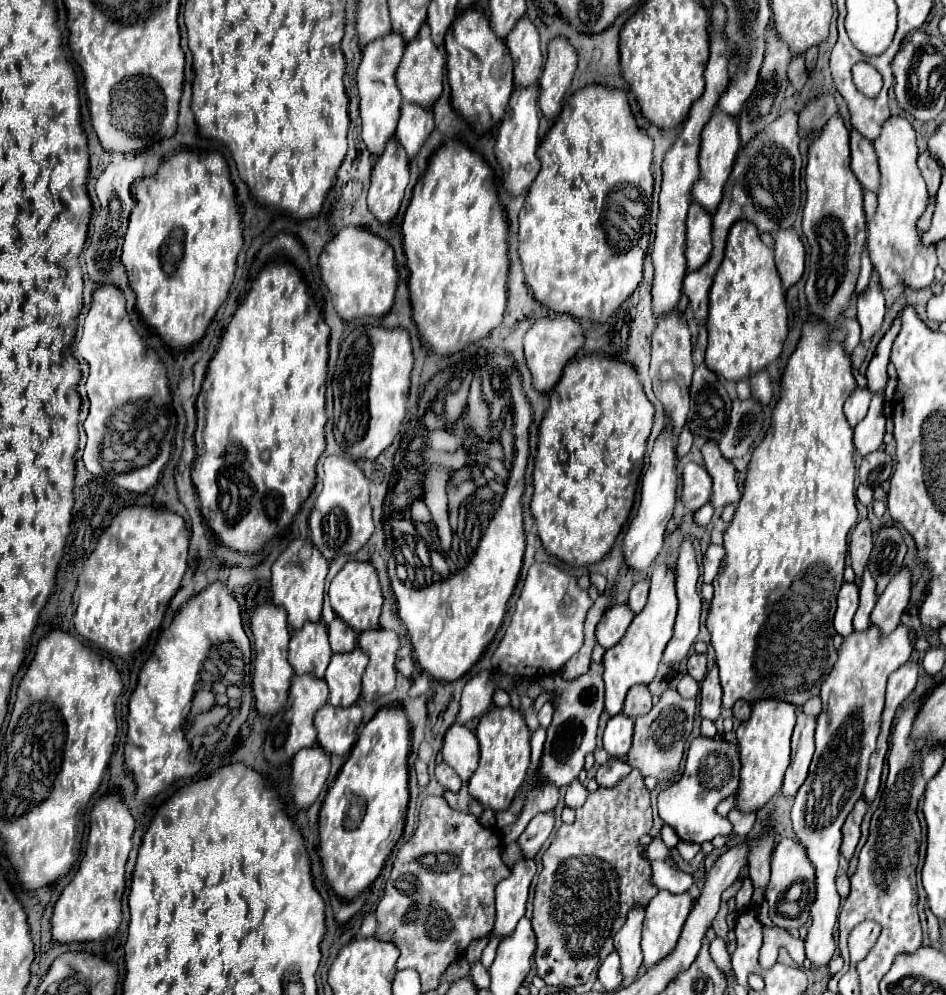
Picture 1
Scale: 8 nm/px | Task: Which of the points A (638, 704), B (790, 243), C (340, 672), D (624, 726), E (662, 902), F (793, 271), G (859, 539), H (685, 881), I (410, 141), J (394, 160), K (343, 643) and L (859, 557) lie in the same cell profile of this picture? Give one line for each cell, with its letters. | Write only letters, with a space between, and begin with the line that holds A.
A
B F
C
D
E
G L
H
I
J
K

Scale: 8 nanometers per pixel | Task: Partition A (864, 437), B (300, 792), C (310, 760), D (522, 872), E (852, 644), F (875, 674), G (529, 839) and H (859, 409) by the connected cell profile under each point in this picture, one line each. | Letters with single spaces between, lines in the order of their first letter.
A
B C
D
E F
G
H

